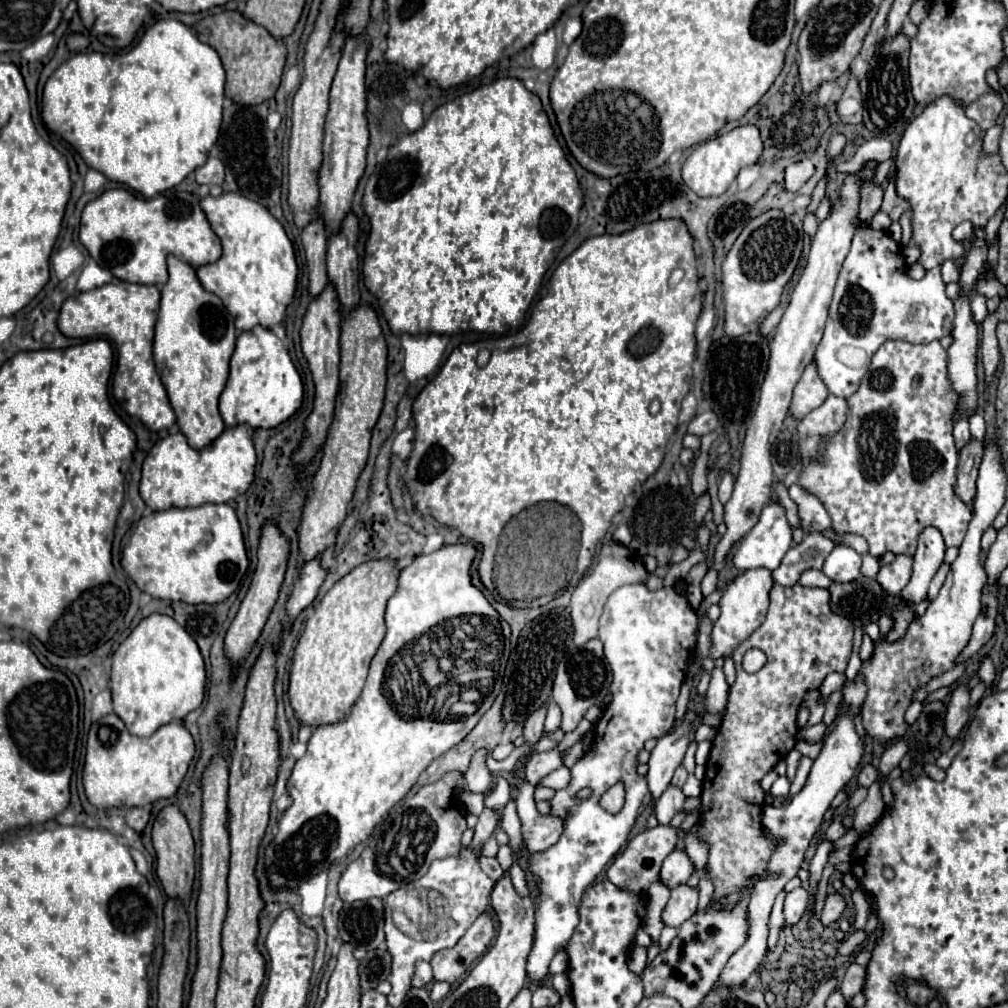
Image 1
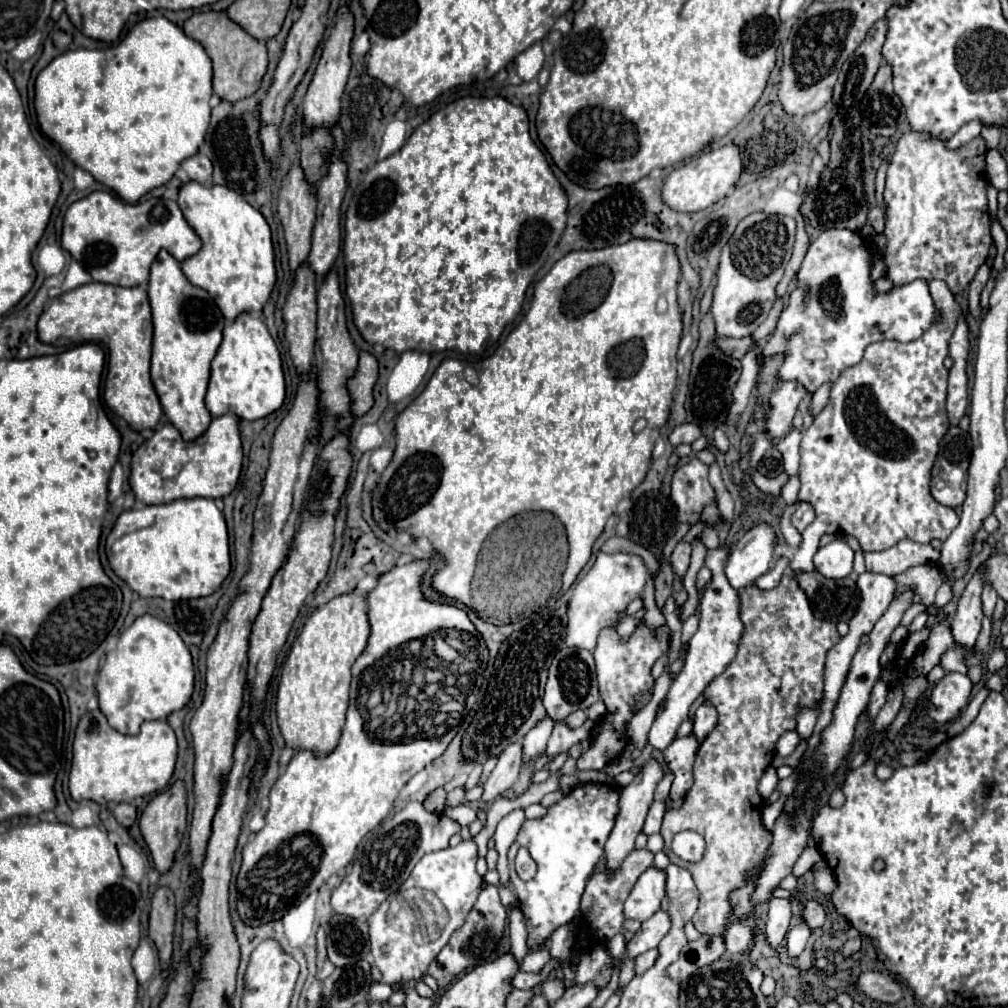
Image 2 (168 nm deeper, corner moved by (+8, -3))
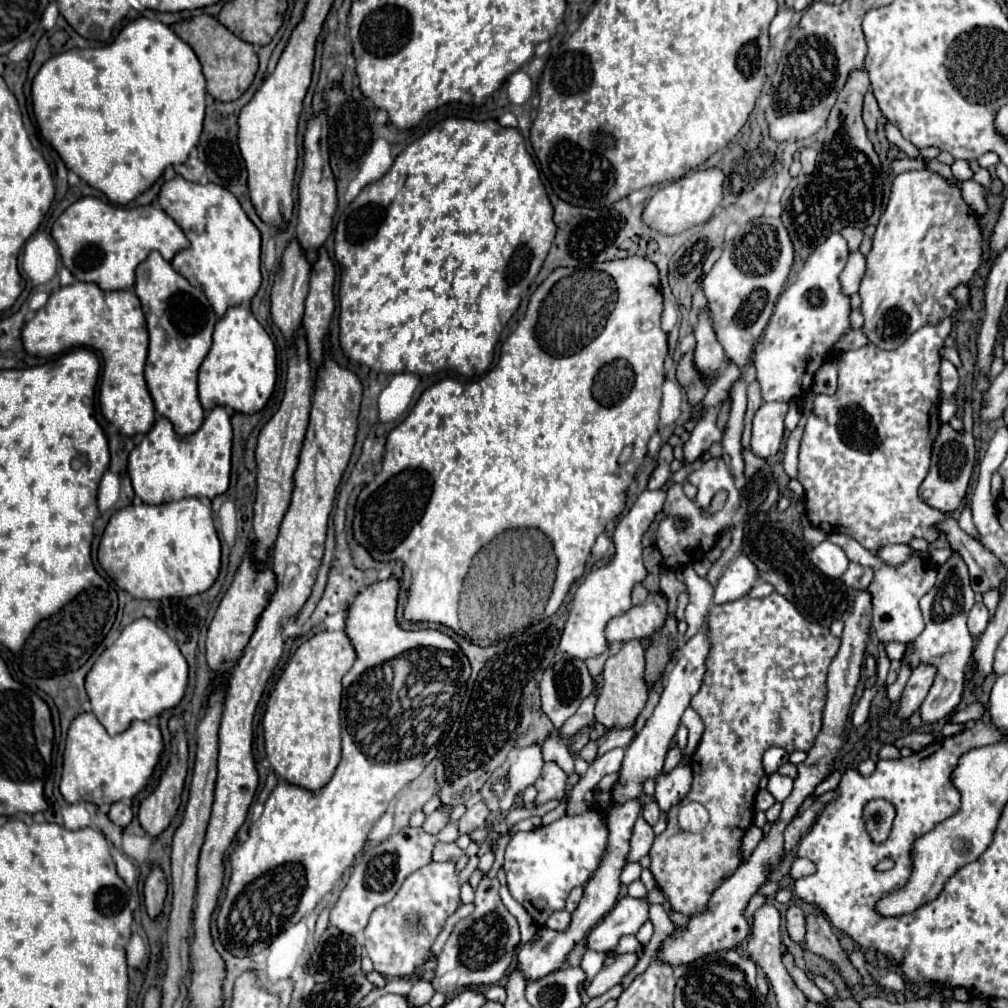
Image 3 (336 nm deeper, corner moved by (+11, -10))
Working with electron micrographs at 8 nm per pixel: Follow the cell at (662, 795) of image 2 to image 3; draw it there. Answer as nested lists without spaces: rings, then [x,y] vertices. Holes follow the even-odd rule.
[[[649,801],[645,807],[643,807],[643,817],[647,819],[647,823],[649,825],[655,825],[657,823],[657,819],[659,819],[659,805],[657,805],[657,801]]]

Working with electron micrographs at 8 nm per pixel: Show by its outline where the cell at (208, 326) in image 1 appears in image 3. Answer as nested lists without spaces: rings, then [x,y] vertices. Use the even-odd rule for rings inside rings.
[[[153,251],[147,261],[137,267],[135,293],[141,299],[149,329],[145,379],[155,409],[161,417],[173,423],[175,433],[191,435],[203,425],[205,419],[205,411],[197,397],[197,375],[203,359],[211,349],[217,315],[205,293],[181,277],[157,251]]]

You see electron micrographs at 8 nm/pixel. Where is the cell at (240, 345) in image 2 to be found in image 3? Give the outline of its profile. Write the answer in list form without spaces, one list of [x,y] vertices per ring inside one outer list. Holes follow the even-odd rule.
[[[231,307],[225,317],[221,317],[215,325],[213,333],[213,345],[211,351],[207,353],[205,361],[201,363],[199,369],[199,401],[205,411],[211,411],[213,407],[231,407],[235,413],[245,413],[253,415],[259,413],[267,401],[273,395],[275,381],[277,381],[277,355],[275,355],[275,345],[267,331],[261,327],[261,323],[253,317],[253,313],[247,307]]]

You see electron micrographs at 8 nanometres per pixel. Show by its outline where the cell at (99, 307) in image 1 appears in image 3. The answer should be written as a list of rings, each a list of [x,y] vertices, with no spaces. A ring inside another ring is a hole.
[[[75,281],[73,285],[61,287],[49,295],[47,305],[41,307],[31,321],[27,321],[21,337],[23,337],[25,351],[37,357],[51,357],[77,345],[101,351],[105,361],[105,375],[101,379],[101,389],[99,389],[99,405],[101,405],[103,417],[109,423],[113,423],[123,435],[129,435],[129,437],[151,431],[155,423],[155,407],[143,375],[149,337],[147,337],[147,323],[145,323],[139,297],[133,291],[101,291],[95,283]]]

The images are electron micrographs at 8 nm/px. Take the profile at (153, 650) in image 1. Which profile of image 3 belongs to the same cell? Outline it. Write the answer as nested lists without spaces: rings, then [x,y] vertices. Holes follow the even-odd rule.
[[[141,617],[129,623],[119,639],[95,661],[85,679],[85,689],[99,723],[109,735],[119,735],[133,721],[149,721],[181,703],[187,689],[187,661],[163,629]]]

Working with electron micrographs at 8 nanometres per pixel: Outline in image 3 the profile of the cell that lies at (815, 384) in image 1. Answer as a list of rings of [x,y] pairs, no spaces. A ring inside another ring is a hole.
[[[763,403],[753,417],[751,451],[757,457],[773,457],[783,441],[783,421],[789,403]]]

